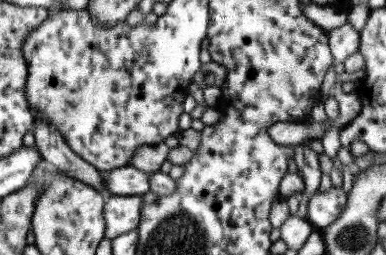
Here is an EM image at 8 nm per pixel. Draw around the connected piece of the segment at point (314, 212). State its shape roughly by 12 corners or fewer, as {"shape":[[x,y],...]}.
{"shape":[[332,186],[316,190],[304,219],[319,229],[330,226],[344,209],[347,195]]}

